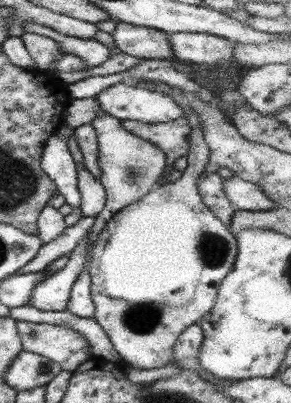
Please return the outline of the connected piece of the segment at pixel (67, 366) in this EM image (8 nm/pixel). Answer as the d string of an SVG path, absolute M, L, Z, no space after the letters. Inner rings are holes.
M17 321L16 330L22 351L55 362L61 371L73 373L83 362L91 359L87 355L87 341L72 328Z

